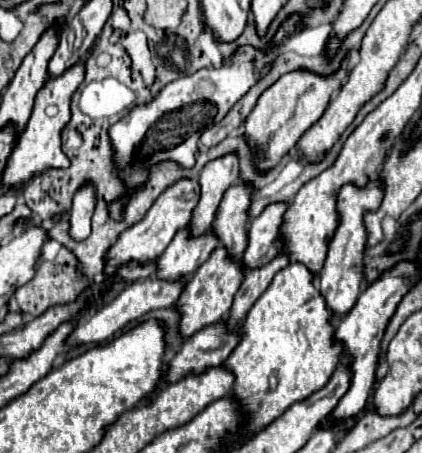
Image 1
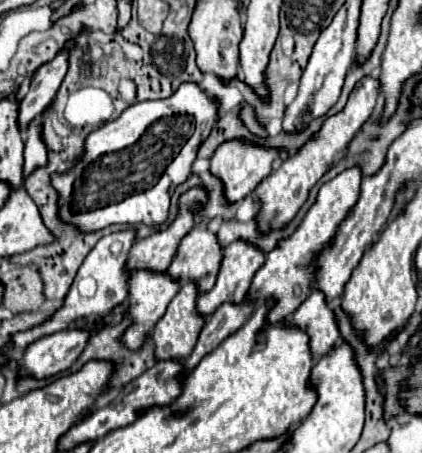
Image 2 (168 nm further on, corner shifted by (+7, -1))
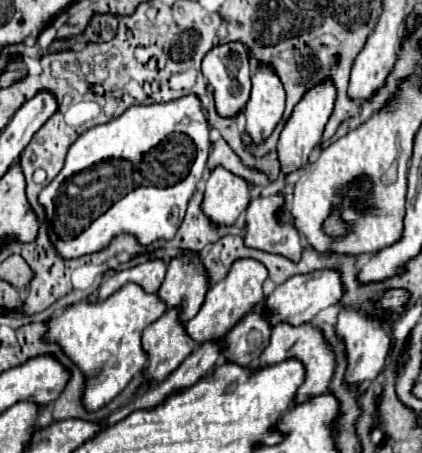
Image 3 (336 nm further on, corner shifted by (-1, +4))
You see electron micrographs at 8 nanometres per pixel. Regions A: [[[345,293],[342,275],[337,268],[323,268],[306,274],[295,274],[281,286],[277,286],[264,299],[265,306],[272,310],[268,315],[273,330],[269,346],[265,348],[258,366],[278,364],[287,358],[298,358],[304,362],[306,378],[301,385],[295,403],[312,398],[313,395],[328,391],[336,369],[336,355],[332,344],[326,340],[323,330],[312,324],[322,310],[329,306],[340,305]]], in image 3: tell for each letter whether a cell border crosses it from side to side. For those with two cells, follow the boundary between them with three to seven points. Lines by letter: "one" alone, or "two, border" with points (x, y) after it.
A: two, border (311, 323), (306, 321), (294, 324), (281, 320), (273, 325)

